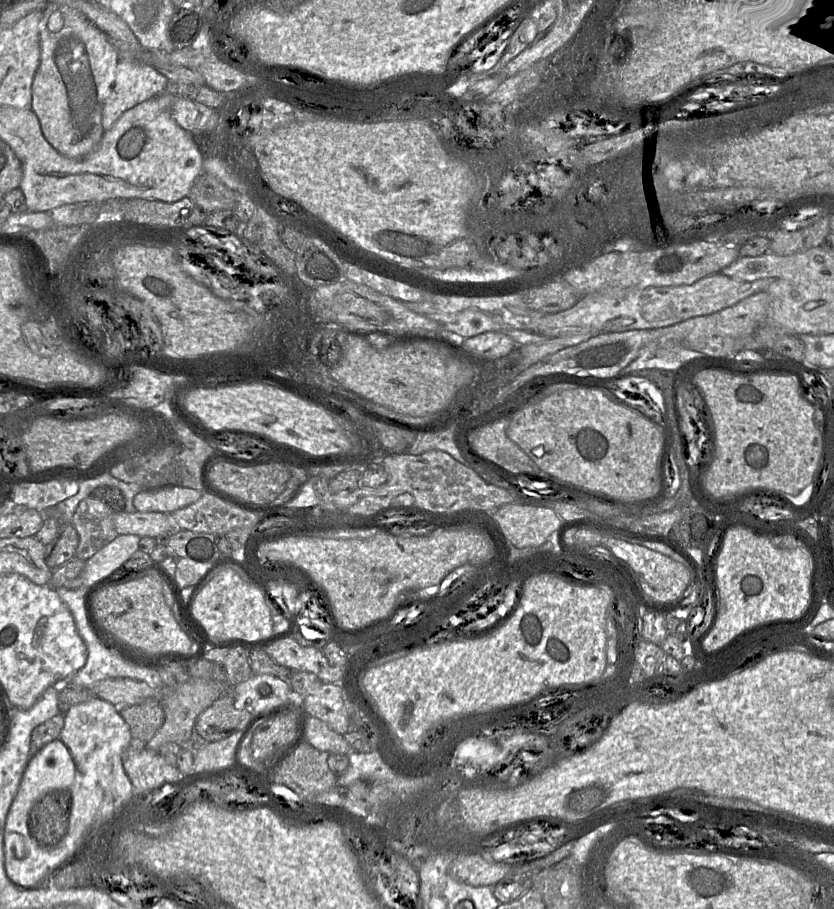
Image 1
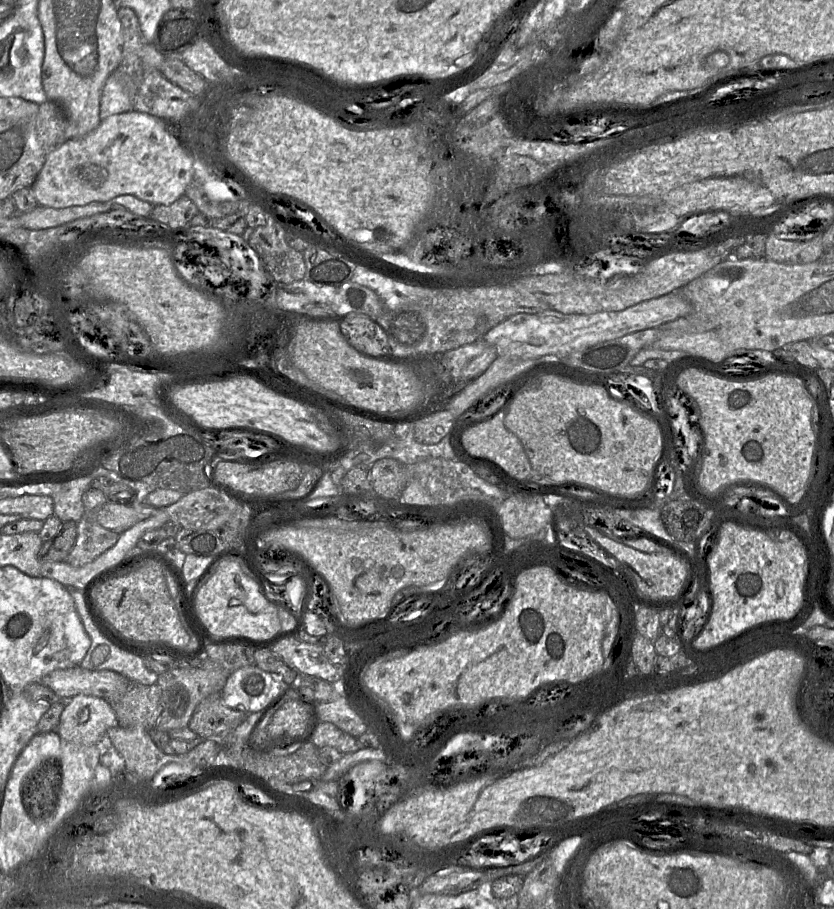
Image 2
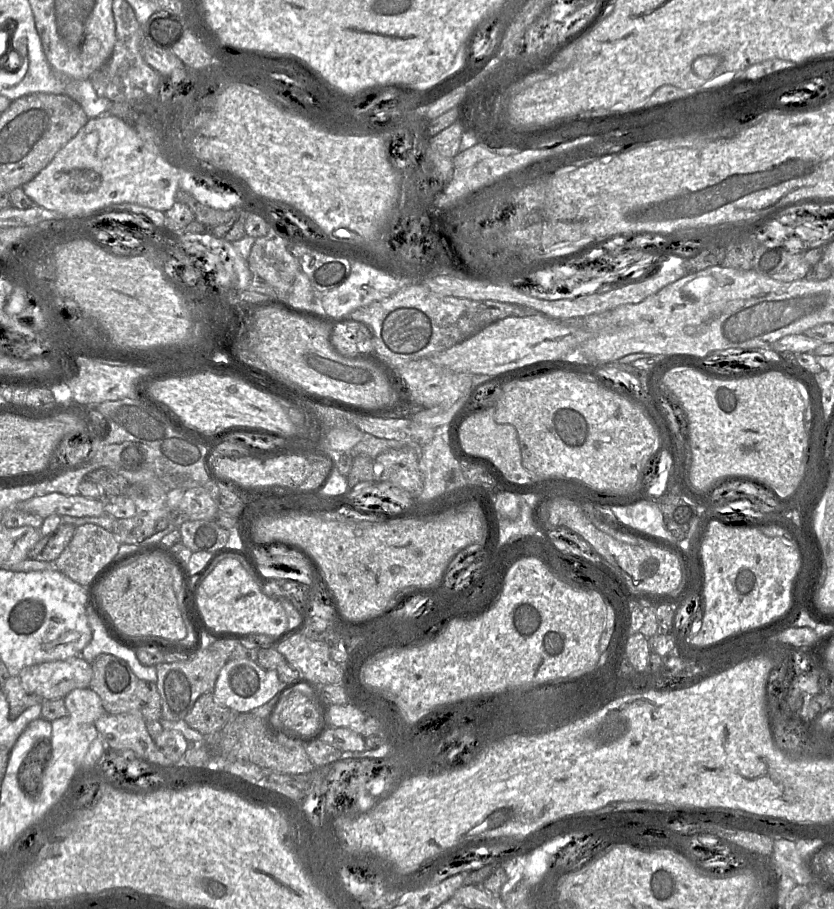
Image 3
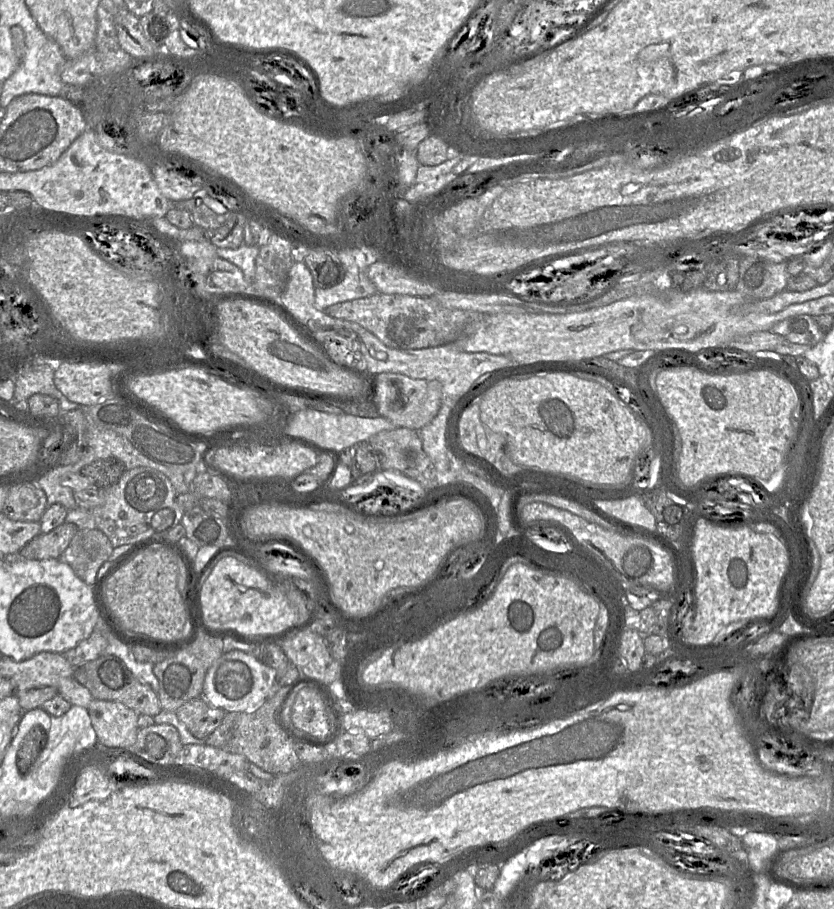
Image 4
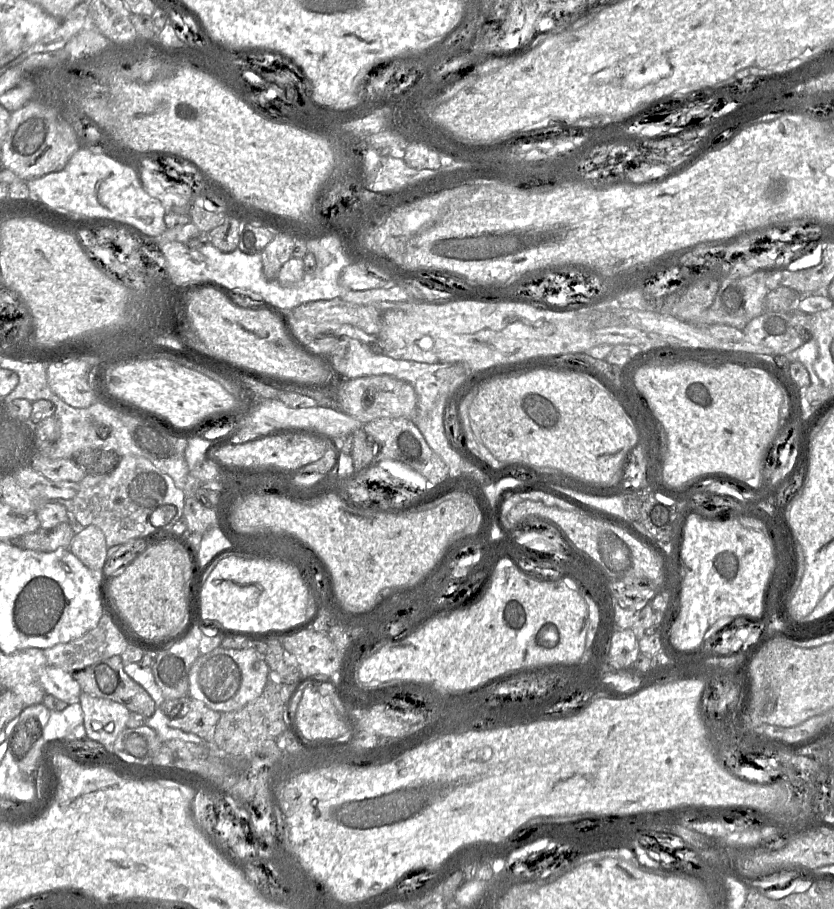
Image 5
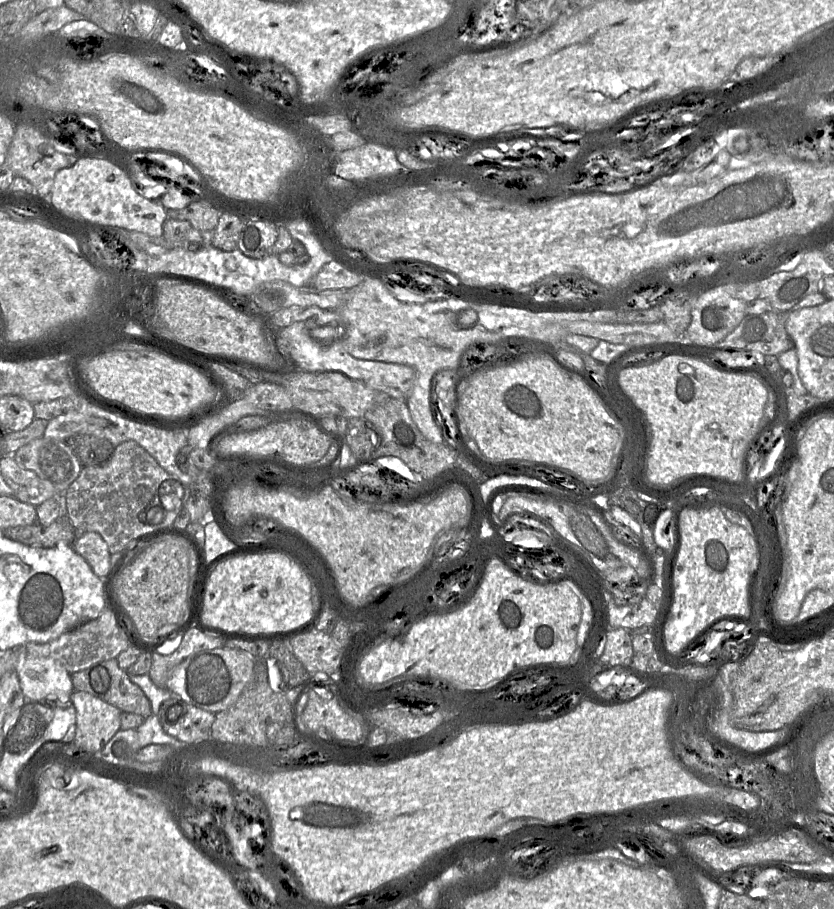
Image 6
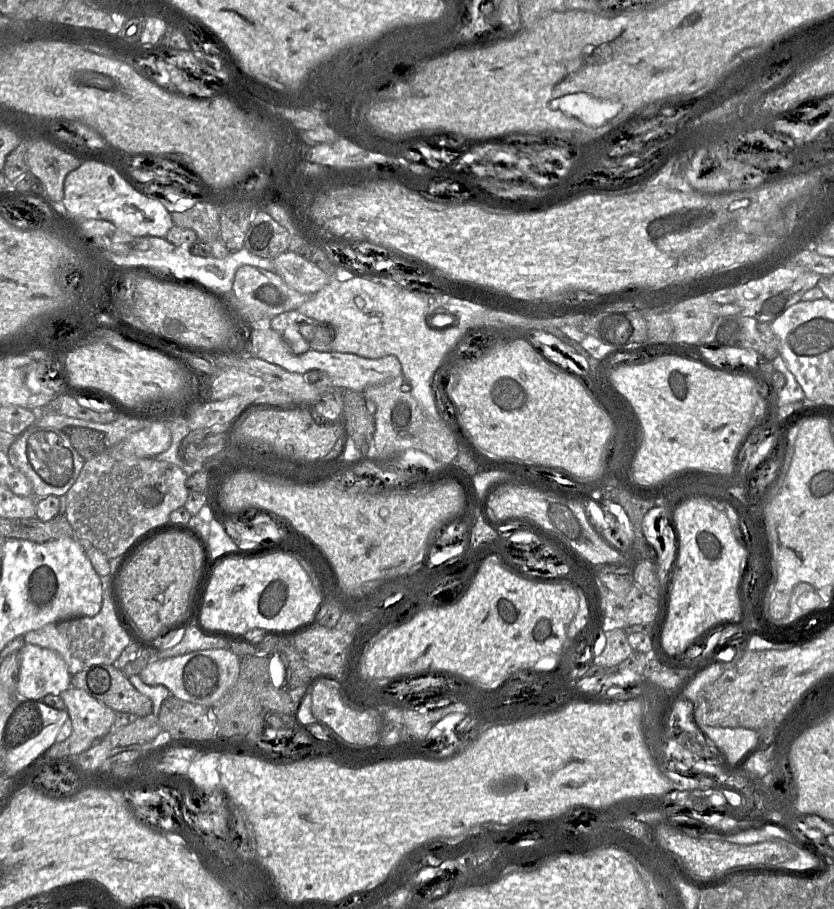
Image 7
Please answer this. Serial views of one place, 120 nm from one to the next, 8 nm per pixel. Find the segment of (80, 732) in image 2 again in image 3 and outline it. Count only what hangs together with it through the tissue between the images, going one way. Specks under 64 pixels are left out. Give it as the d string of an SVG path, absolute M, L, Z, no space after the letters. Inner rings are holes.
M89 687L72 690L64 702L68 716L78 723L95 723L106 713L100 697Z

